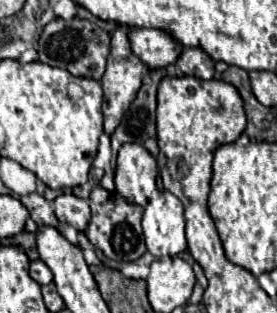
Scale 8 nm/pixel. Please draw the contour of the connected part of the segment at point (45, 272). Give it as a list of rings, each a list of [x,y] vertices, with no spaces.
[[[34,260],[30,264],[30,276],[38,282],[38,284],[50,284],[52,282],[52,272],[48,270],[48,266],[42,260]]]

